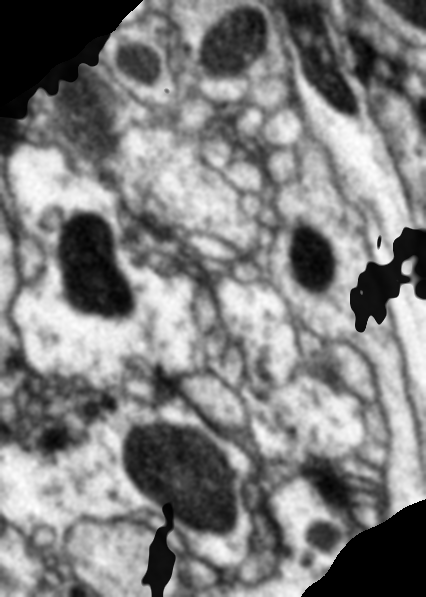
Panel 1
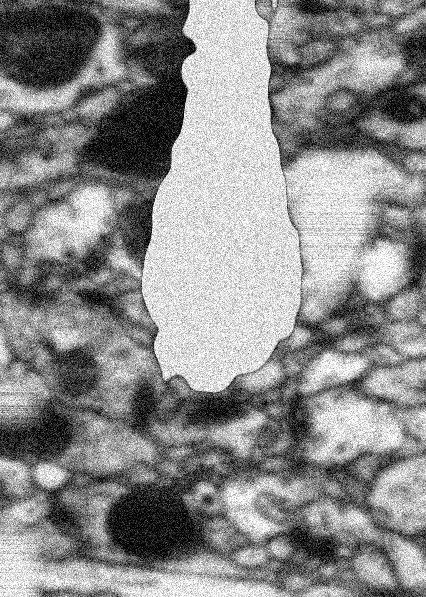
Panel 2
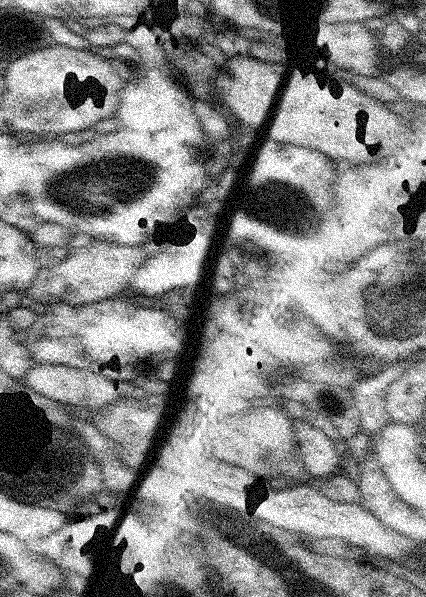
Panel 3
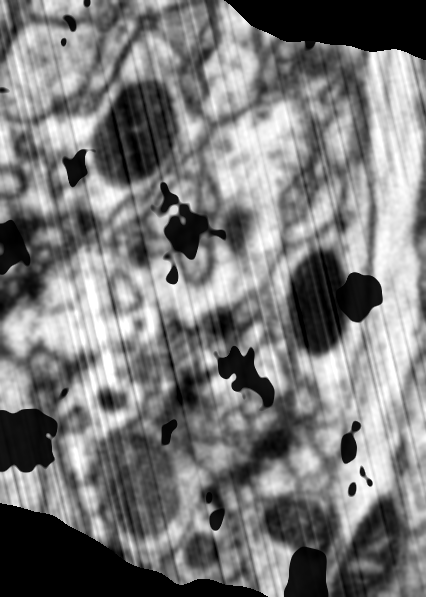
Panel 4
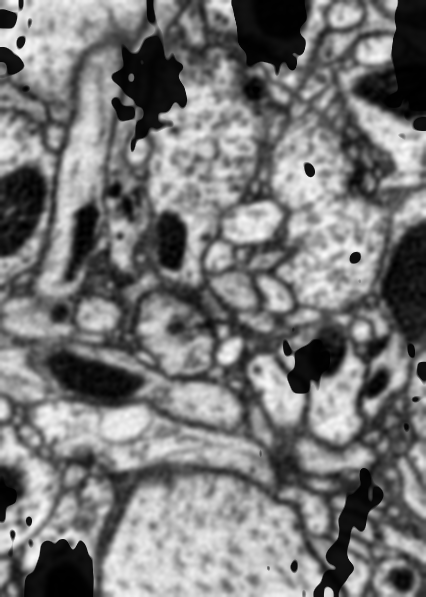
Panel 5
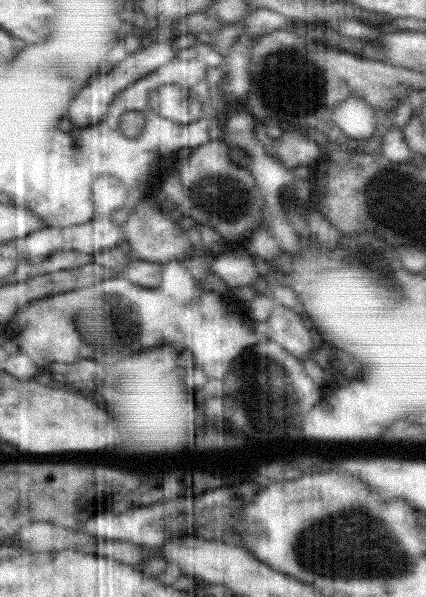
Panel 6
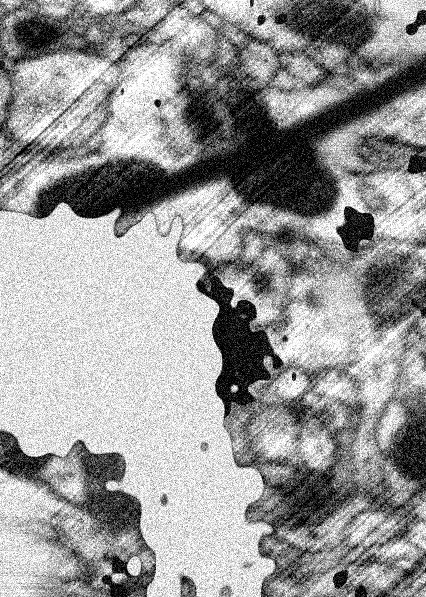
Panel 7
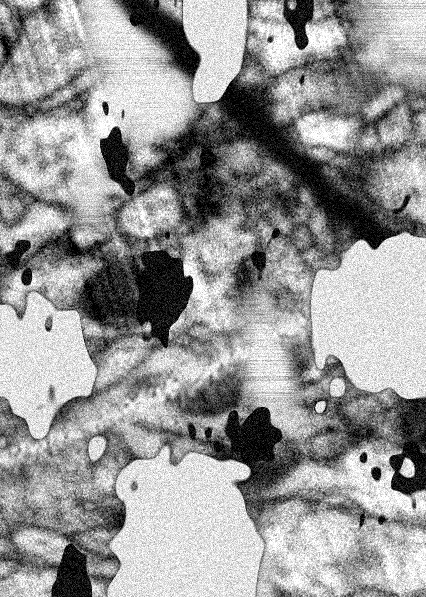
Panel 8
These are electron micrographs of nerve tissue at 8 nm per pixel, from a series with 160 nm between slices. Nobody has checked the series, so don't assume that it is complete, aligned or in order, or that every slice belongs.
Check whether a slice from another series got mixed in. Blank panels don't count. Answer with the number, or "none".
5

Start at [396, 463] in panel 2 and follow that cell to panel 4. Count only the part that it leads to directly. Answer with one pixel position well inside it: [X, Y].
[45, 64]

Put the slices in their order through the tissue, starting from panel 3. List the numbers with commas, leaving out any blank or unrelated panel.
3, 7, 1, 4, 8, 6, 2

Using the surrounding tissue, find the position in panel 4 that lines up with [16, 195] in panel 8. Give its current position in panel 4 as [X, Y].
[185, 80]

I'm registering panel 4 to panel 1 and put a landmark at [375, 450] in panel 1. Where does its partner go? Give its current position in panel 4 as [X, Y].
[323, 107]

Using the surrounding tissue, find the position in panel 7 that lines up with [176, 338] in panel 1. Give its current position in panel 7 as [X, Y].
[189, 215]

